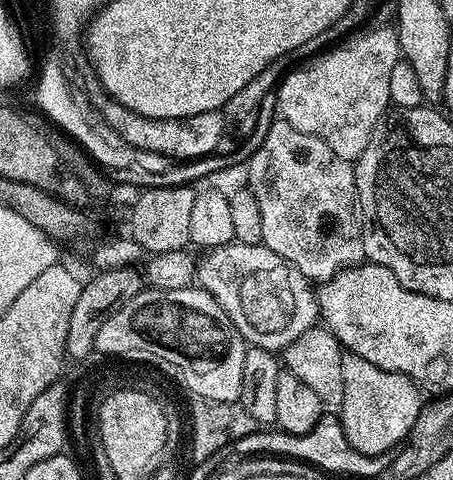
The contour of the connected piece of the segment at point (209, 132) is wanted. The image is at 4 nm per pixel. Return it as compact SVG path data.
M130 109L122 110L121 116L125 121L120 124L114 118L110 118L108 122L131 148L158 152L159 155L176 158L179 162L190 162L200 157L208 157L209 154L216 154L221 149L221 140L226 140L227 137L225 115L219 109L179 119L151 119Z

